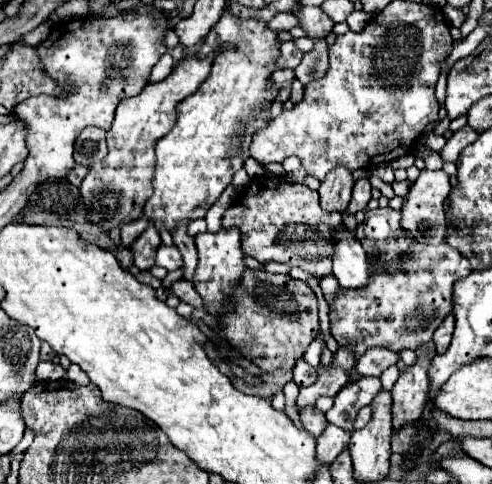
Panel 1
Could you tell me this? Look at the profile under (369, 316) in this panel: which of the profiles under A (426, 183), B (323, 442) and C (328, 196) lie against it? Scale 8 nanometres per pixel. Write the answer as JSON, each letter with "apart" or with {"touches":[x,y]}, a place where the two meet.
{"A":{"touches":[432,242]},"B":"apart","C":"apart"}

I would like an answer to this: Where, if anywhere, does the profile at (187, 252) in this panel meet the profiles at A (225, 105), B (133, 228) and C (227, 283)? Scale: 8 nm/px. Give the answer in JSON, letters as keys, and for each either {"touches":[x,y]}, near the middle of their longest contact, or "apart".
{"A":{"touches":[179,224]},"B":"apart","C":{"touches":[197,257]}}

